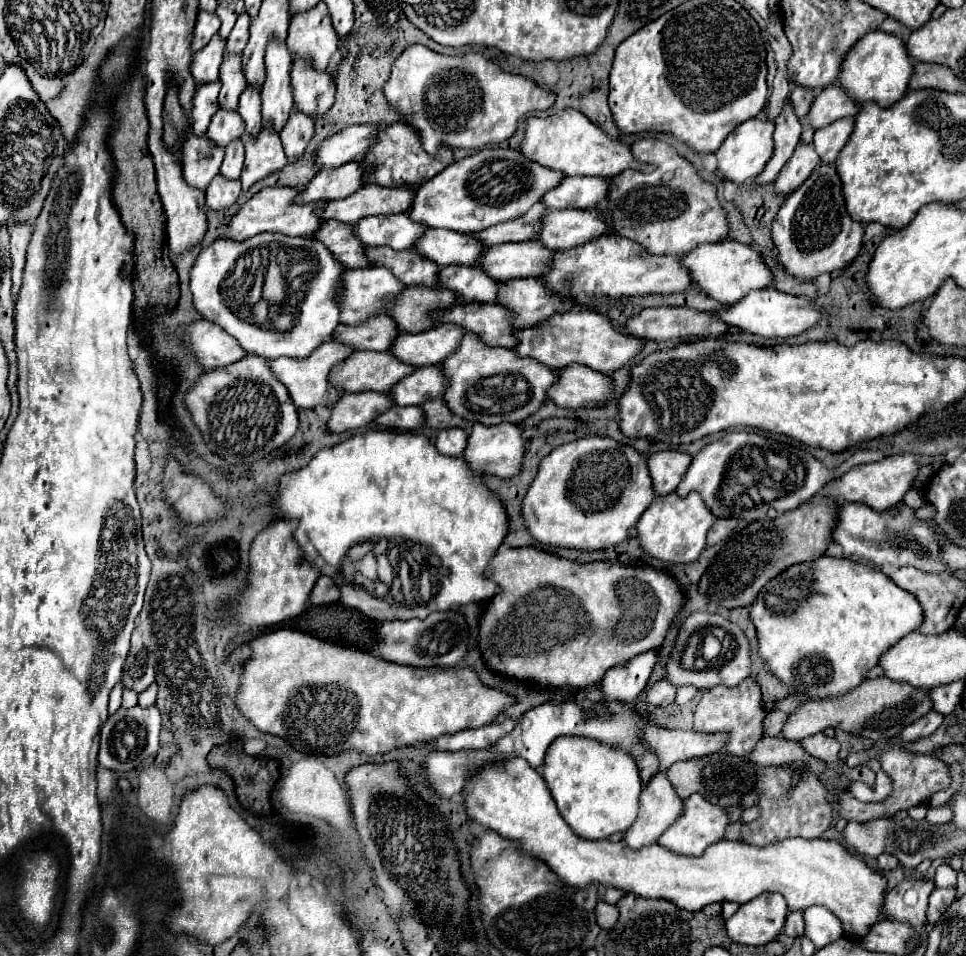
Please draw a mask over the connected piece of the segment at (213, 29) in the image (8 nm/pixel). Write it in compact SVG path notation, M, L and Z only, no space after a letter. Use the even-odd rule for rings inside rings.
M198 12L198 22L196 22L196 30L194 30L194 40L192 40L192 50L202 50L210 38L218 32L218 16L210 14L210 12Z

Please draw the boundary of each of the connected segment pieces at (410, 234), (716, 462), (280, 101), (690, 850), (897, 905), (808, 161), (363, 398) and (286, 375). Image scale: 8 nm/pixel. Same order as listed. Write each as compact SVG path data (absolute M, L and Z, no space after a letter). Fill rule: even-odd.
M408 214L398 216L366 216L352 228L354 236L364 246L390 246L394 250L408 250L426 226L410 220Z
M742 430L742 432L730 432L730 434L726 434L722 440L716 440L716 442L706 444L706 446L696 454L696 458L692 460L688 472L684 474L682 482L678 484L678 488L676 488L678 496L688 496L690 492L698 492L698 494L702 496L704 504L710 508L710 512L712 512L716 518L734 516L734 514L736 514L736 508L732 506L732 510L730 510L728 506L722 506L722 504L718 502L718 498L716 498L718 492L720 492L720 488L726 484L726 466L728 466L730 458L732 458L740 448L744 448L744 446L748 445L761 446L763 444L765 445L765 437L756 432L746 432L746 430Z
M270 40L266 48L266 80L262 86L262 120L264 124L272 122L276 132L284 128L294 106L290 68L292 56L286 48L286 40Z
M694 794L684 800L682 816L658 838L658 844L674 854L700 856L706 846L722 840L726 824L728 816L720 806Z
M908 878L902 880L896 888L886 892L884 914L892 920L906 920L922 928L922 920L926 920L928 896L936 888L934 880L928 878Z
M800 142L798 148L794 150L794 156L784 164L782 172L774 180L774 194L782 198L790 196L790 192L798 190L804 184L804 180L810 176L810 172L816 168L818 162L820 158L814 146Z
M358 392L358 394L344 394L334 408L330 408L330 420L326 430L330 432L346 432L356 430L374 420L374 416L386 412L392 406L390 396L380 392Z
M328 340L326 344L320 344L310 356L306 356L302 360L298 360L298 358L278 358L278 360L270 360L268 364L270 364L270 370L276 374L276 378L288 388L288 392L290 392L290 396L292 396L292 400L298 408L316 408L320 404L332 406L340 398L340 394L334 388L330 388L328 374L330 374L334 364L346 360L350 354L352 354L350 346L340 344L336 340Z

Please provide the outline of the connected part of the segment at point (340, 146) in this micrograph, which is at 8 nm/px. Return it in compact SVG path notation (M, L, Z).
M362 124L350 126L318 144L316 154L312 156L314 162L322 168L338 168L340 164L348 164L364 156L364 152L374 144L378 126Z

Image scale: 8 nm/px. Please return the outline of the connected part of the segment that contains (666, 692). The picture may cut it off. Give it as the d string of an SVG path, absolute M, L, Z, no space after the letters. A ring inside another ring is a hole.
M658 680L646 690L646 702L652 706L668 706L674 702L674 694L676 686L672 686L668 680Z

